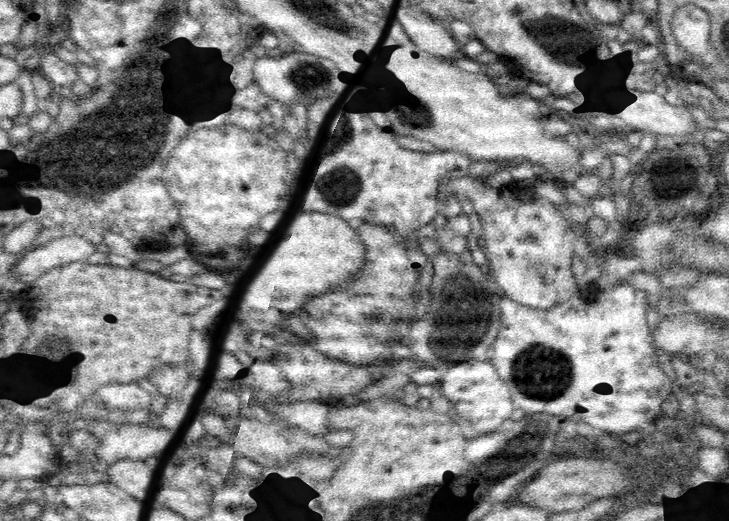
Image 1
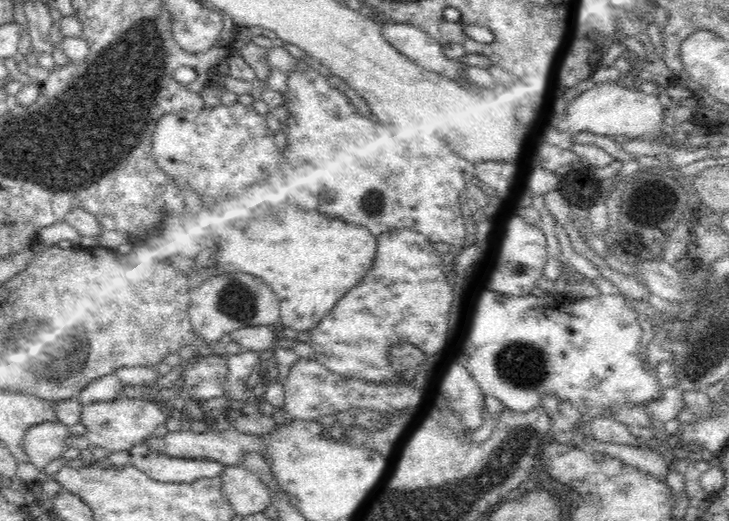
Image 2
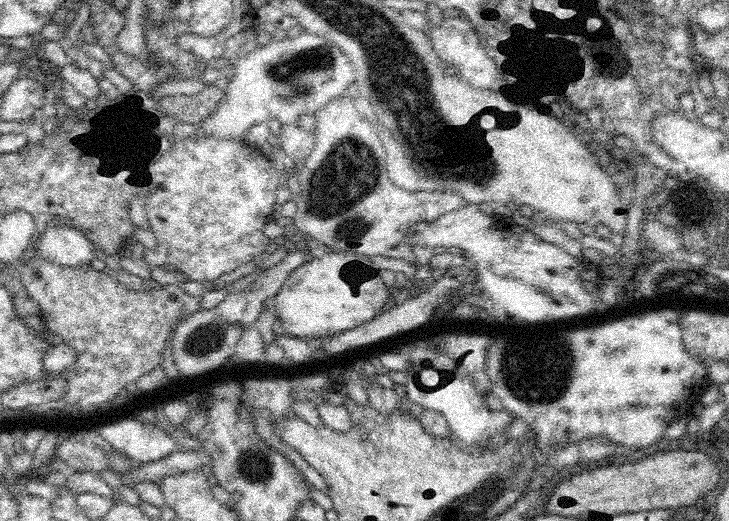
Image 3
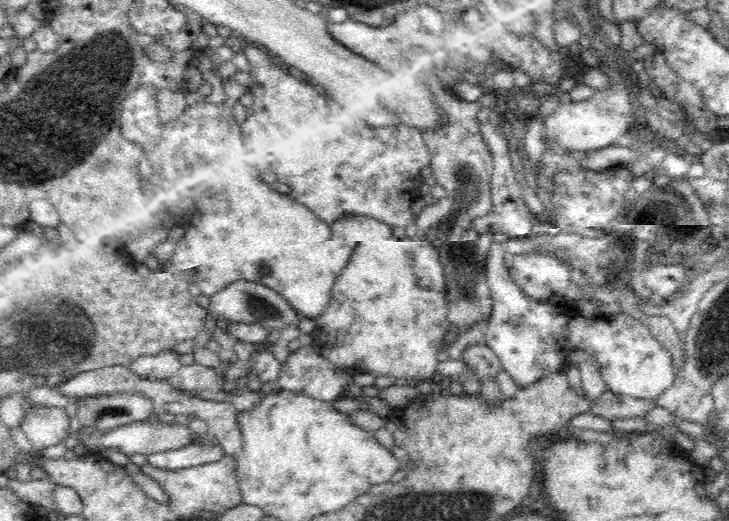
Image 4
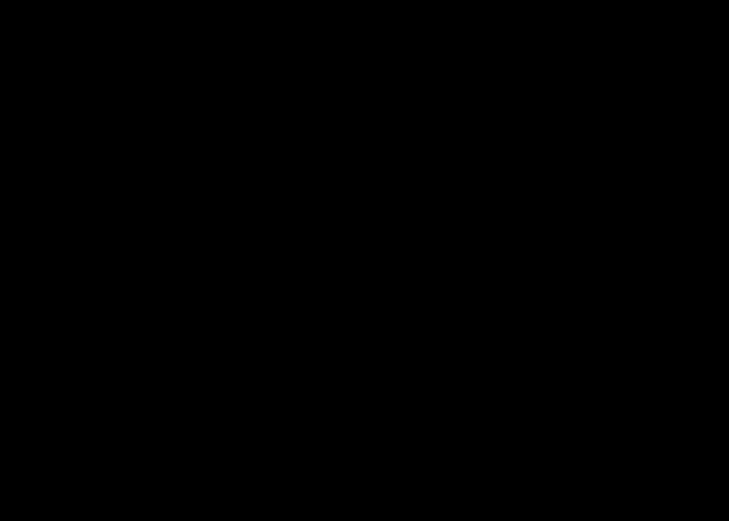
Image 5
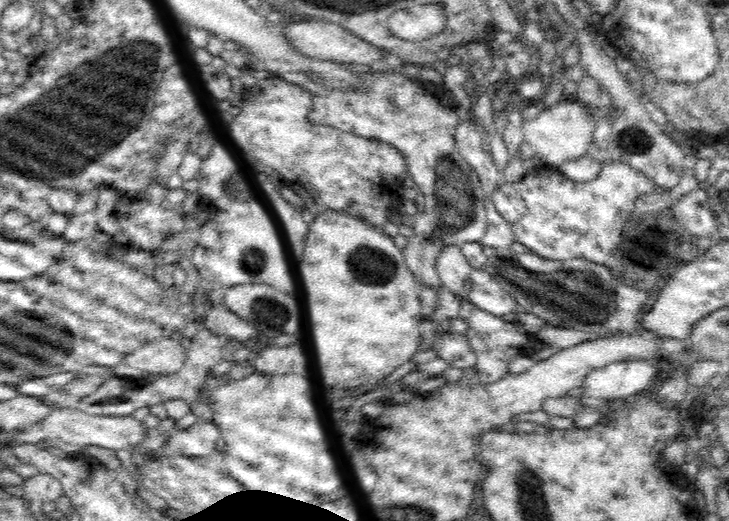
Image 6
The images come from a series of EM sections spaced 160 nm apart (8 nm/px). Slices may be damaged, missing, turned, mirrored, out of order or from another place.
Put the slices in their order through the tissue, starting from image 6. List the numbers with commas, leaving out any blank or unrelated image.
6, 4, 2, 1, 3

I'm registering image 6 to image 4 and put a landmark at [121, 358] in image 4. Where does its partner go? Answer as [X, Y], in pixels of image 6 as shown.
[112, 361]

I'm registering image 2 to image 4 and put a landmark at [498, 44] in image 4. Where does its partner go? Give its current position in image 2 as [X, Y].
[521, 62]

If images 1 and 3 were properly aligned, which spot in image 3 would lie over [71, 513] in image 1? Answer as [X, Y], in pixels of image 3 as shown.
[63, 474]

